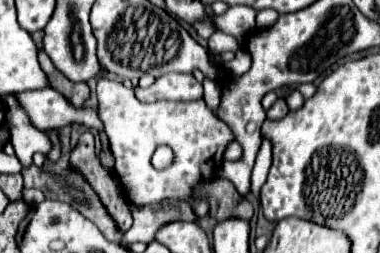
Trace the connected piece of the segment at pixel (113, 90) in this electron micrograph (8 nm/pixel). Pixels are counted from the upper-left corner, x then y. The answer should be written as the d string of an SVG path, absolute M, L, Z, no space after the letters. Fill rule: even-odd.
M104 77L96 79L96 95L98 117L104 123L110 151L116 159L114 169L120 177L126 197L132 203L144 205L160 203L162 199L190 199L194 185L192 171L194 175L198 175L198 181L208 181L218 171L220 163L212 161L212 157L214 153L220 153L218 147L226 149L228 141L232 141L232 133L226 123L222 123L204 105L202 99L188 102L156 101L146 105L134 97L132 89ZM158 145L168 145L174 153L172 165L164 171L156 171L150 165L150 157L154 153L154 147Z

